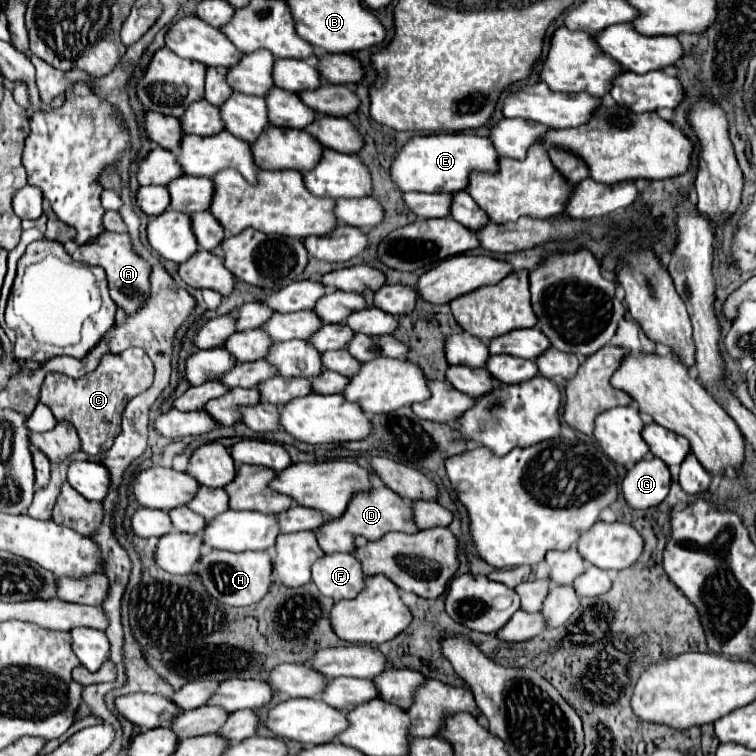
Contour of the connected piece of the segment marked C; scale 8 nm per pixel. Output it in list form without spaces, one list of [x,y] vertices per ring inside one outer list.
[[[128,348],[122,354],[104,354],[98,368],[80,380],[72,380],[60,372],[48,372],[40,390],[40,402],[52,408],[60,422],[70,422],[86,454],[102,454],[112,448],[114,438],[120,434],[122,412],[134,396],[152,386],[154,366],[142,348]]]

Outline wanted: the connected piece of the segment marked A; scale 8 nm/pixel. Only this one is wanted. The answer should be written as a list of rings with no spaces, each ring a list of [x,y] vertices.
[[[104,230],[98,236],[98,242],[80,246],[72,254],[72,258],[80,260],[80,262],[86,262],[88,266],[102,266],[104,268],[104,272],[108,276],[108,286],[110,286],[112,300],[126,314],[134,314],[134,312],[138,312],[146,304],[146,300],[150,296],[150,274],[152,274],[152,266],[134,250],[128,234],[114,234],[114,232],[106,232]]]

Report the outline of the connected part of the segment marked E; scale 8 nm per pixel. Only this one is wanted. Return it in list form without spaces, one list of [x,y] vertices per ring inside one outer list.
[[[476,134],[416,136],[394,158],[392,180],[402,192],[460,192],[472,172],[498,172],[498,158],[492,140]]]

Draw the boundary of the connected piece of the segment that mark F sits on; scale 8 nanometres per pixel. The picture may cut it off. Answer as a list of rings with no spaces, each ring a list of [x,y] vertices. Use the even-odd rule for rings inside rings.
[[[326,554],[312,566],[312,580],[318,590],[334,602],[356,598],[366,586],[362,564],[354,554]]]

